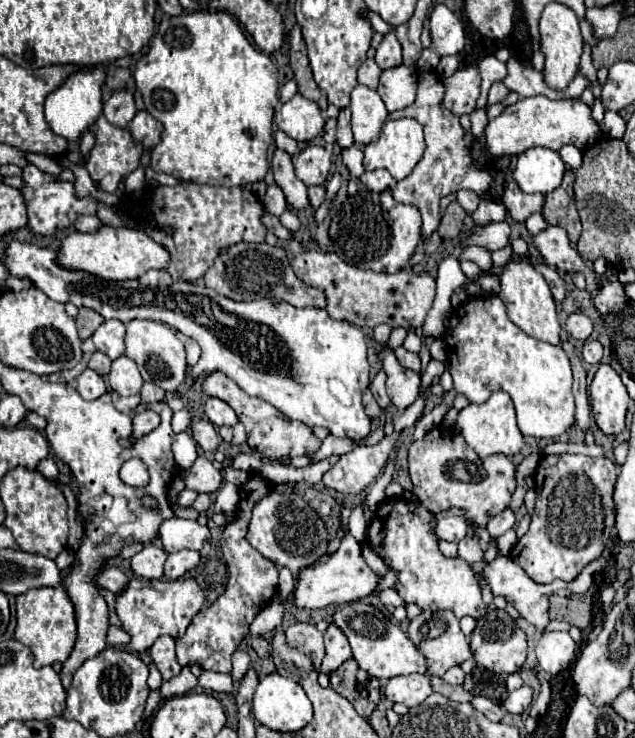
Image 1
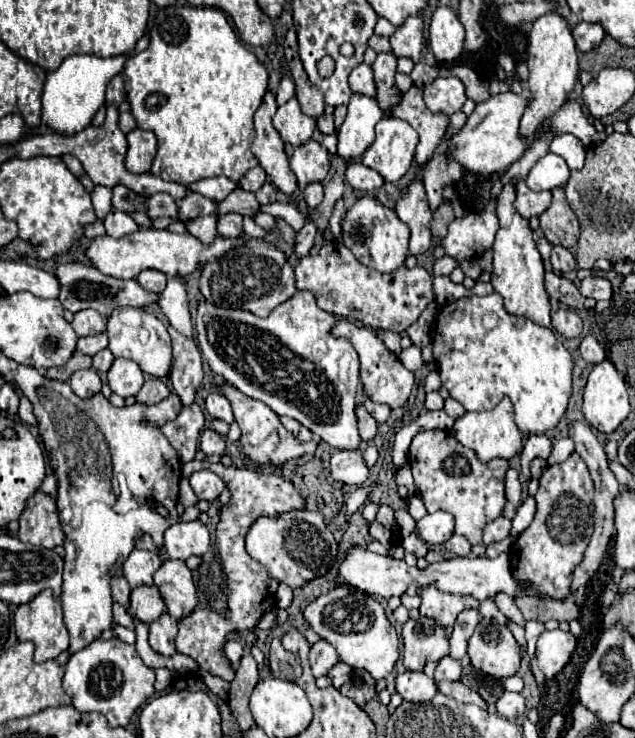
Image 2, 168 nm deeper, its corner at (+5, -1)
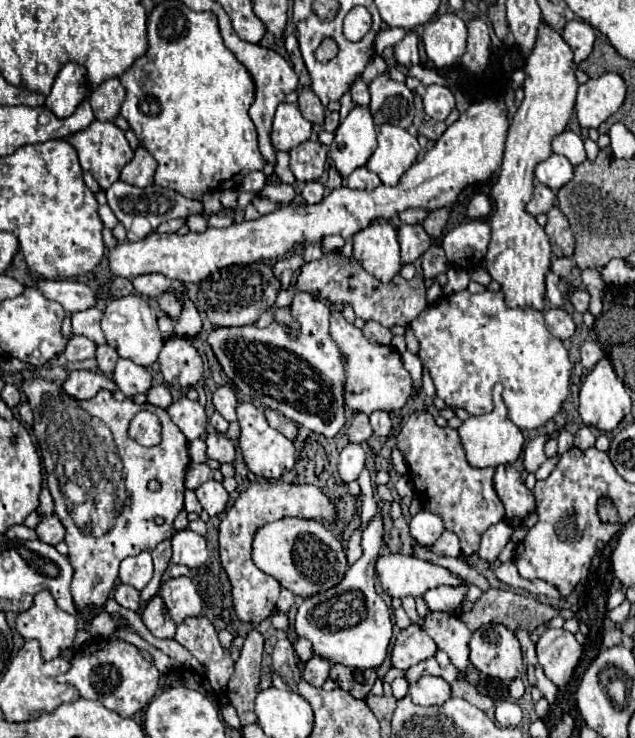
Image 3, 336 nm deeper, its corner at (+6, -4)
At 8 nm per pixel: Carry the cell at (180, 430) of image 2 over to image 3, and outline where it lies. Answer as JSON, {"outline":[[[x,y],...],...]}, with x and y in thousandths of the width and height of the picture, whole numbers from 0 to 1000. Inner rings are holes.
{"outline":[[[293,535],[280,543],[274,543],[265,551],[265,560],[274,570],[274,576],[287,584],[287,589],[293,589],[293,598],[302,600],[306,595],[318,592],[324,587],[324,576],[328,576],[328,565],[321,551],[312,543],[299,543]]]}

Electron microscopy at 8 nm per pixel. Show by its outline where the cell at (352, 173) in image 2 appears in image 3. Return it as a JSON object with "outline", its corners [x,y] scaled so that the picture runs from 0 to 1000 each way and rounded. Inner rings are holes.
{"outline":[[[576,226],[557,229],[557,232],[551,234],[551,240],[545,243],[545,251],[548,251],[551,256],[589,256],[589,253],[595,253],[598,248],[602,248],[602,245],[595,243],[595,237],[586,234],[586,232],[580,232]]]}

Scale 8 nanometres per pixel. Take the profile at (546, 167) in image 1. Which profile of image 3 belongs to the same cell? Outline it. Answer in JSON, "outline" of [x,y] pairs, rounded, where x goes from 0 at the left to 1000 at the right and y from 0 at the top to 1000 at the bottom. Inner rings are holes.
{"outline":[[[866,210],[860,218],[854,218],[847,226],[844,226],[844,243],[866,253],[869,259],[879,259],[882,253],[888,253],[898,243],[901,243],[901,224],[891,213],[885,210]]]}

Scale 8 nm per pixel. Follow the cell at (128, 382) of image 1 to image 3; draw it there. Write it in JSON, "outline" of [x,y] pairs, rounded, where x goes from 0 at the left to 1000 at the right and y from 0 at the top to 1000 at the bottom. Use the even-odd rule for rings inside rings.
{"outline":[[[186,486],[176,514],[198,538],[230,533],[236,527],[236,522],[239,522],[239,511],[236,511],[233,500],[214,495],[214,492],[202,489],[202,486]]]}

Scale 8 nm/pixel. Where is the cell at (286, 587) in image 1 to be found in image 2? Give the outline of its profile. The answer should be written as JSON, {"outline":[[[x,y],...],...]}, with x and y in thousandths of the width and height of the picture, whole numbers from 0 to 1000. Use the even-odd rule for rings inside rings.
{"outline":[[[439,791],[439,799],[436,799],[436,821],[439,824],[452,824],[461,813],[461,799],[452,794],[452,791]]]}

